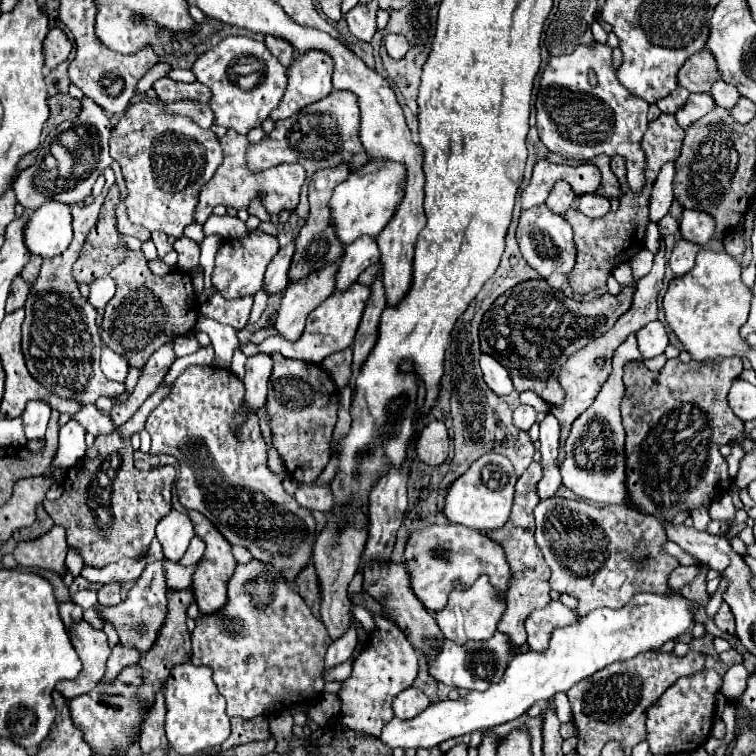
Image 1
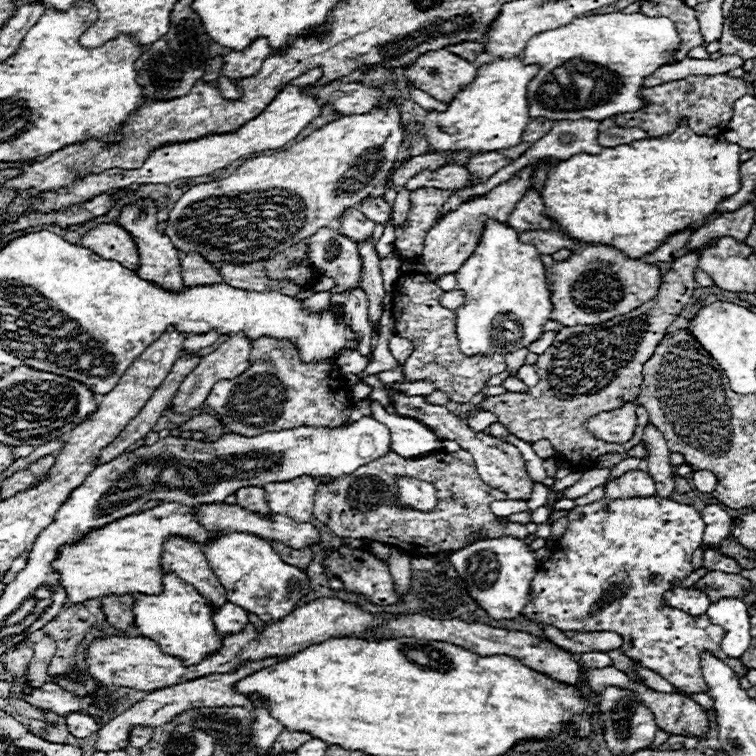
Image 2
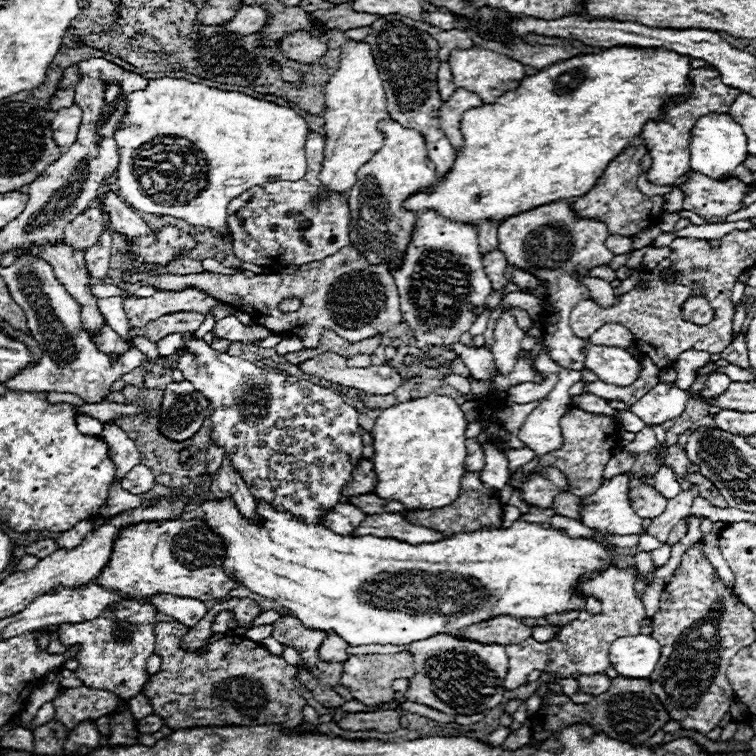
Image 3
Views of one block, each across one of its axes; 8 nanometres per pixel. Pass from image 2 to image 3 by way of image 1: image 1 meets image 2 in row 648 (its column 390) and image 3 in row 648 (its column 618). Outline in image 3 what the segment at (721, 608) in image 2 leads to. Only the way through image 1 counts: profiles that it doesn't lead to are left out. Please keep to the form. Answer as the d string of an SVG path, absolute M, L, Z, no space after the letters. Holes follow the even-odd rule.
M646 634L616 638L608 650L612 668L624 678L650 678L660 658L660 644Z

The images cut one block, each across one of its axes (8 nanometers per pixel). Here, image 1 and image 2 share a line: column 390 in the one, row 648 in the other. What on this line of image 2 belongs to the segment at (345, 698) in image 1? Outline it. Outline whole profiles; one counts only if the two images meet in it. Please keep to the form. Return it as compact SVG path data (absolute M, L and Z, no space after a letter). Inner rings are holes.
M648 496L648 498L620 498L620 500L596 500L586 506L574 506L568 512L568 530L556 542L556 548L548 560L540 564L532 584L532 598L524 610L524 616L540 626L554 626L560 630L576 632L596 632L596 630L616 630L624 634L624 654L636 660L640 666L654 670L672 686L698 694L706 692L708 686L700 670L700 650L712 650L718 658L724 658L736 674L746 676L748 668L738 658L728 658L720 650L722 628L712 624L706 614L692 616L684 610L664 604L664 594L674 590L672 582L688 578L692 568L692 554L702 548L704 520L700 512L692 506L678 504L670 498ZM620 586L620 596L614 600L604 600L604 592Z

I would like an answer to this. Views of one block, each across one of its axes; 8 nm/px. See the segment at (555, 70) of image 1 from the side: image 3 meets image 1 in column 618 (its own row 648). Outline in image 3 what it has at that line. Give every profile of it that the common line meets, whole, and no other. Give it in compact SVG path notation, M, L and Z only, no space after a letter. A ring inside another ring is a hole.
M120 602L116 610L108 610L108 614L102 614L100 618L92 622L80 622L80 626L64 624L58 626L58 640L64 646L80 644L78 658L78 670L74 674L92 688L110 690L122 700L130 700L136 694L142 692L142 686L148 680L146 672L146 658L154 654L156 648L156 636L154 636L154 620L156 608L140 602Z

